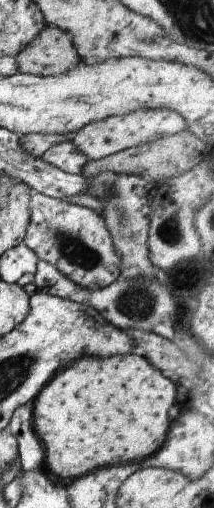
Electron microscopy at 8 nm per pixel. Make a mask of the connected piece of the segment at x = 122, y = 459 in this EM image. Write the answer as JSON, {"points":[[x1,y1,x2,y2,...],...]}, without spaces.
{"points":[[131,352,106,358,85,356,76,359,70,366,55,374,43,386,39,395,34,399,32,424,36,435,39,436,44,445,47,468,53,471,57,477,73,479,73,477,81,477,105,466,125,465,137,460,141,461,144,457,149,457,151,453,157,453,158,449,161,449,163,441,165,441,165,435,167,435,167,429,169,429,169,417,173,417,175,414,169,410,173,407,173,403,175,403,175,384,169,378,165,378,158,369,153,369,153,366,147,363,145,356,132,354]]}

